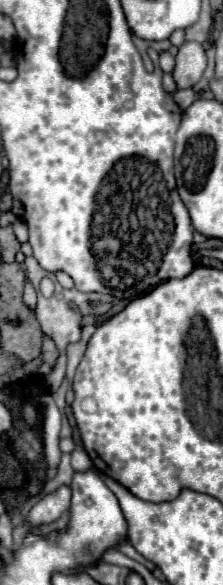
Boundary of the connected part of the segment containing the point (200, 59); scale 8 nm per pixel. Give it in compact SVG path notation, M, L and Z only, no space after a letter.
M184 42L176 54L176 68L172 72L178 88L192 88L206 70L206 52L198 42Z

